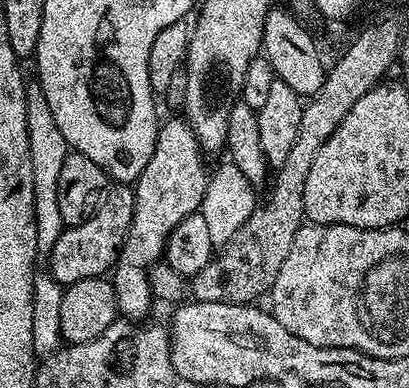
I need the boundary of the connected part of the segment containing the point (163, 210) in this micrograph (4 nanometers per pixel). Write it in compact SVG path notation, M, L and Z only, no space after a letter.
M184 118L169 119L160 124L155 137L155 149L147 169L135 180L135 213L121 253L111 271L117 310L133 321L146 318L155 300L149 288L149 269L164 256L171 233L189 215L201 210L203 193L209 184L210 168L205 168L203 154L195 133Z

